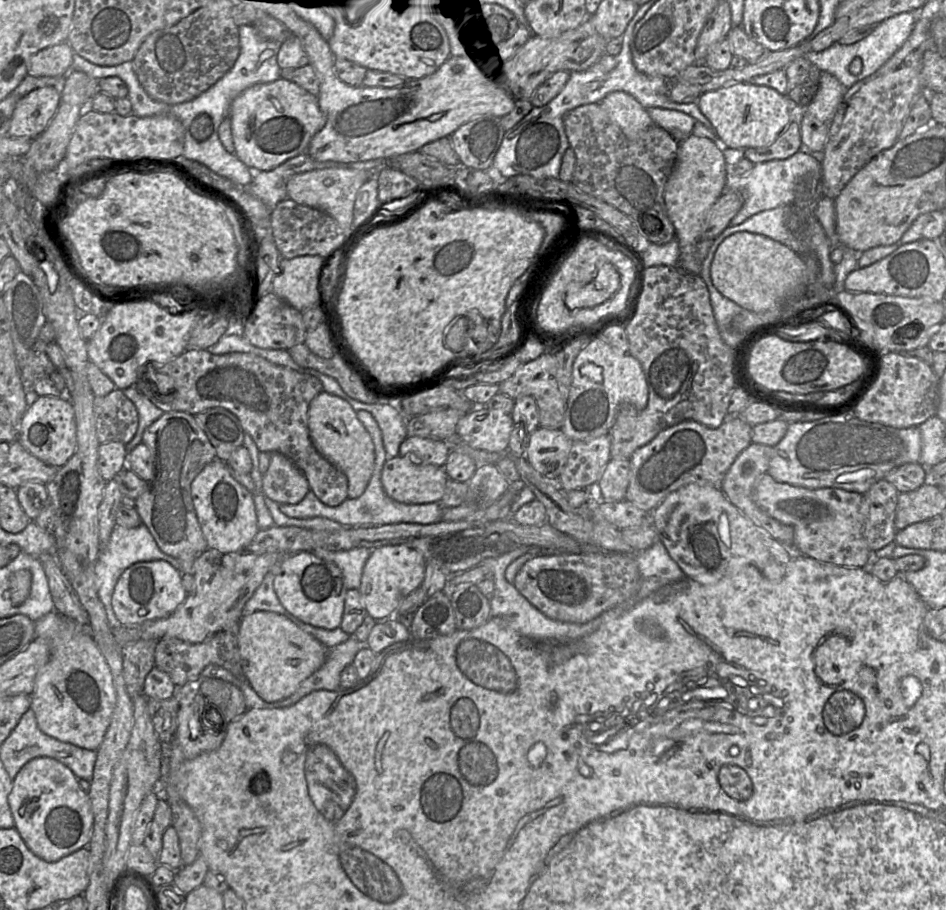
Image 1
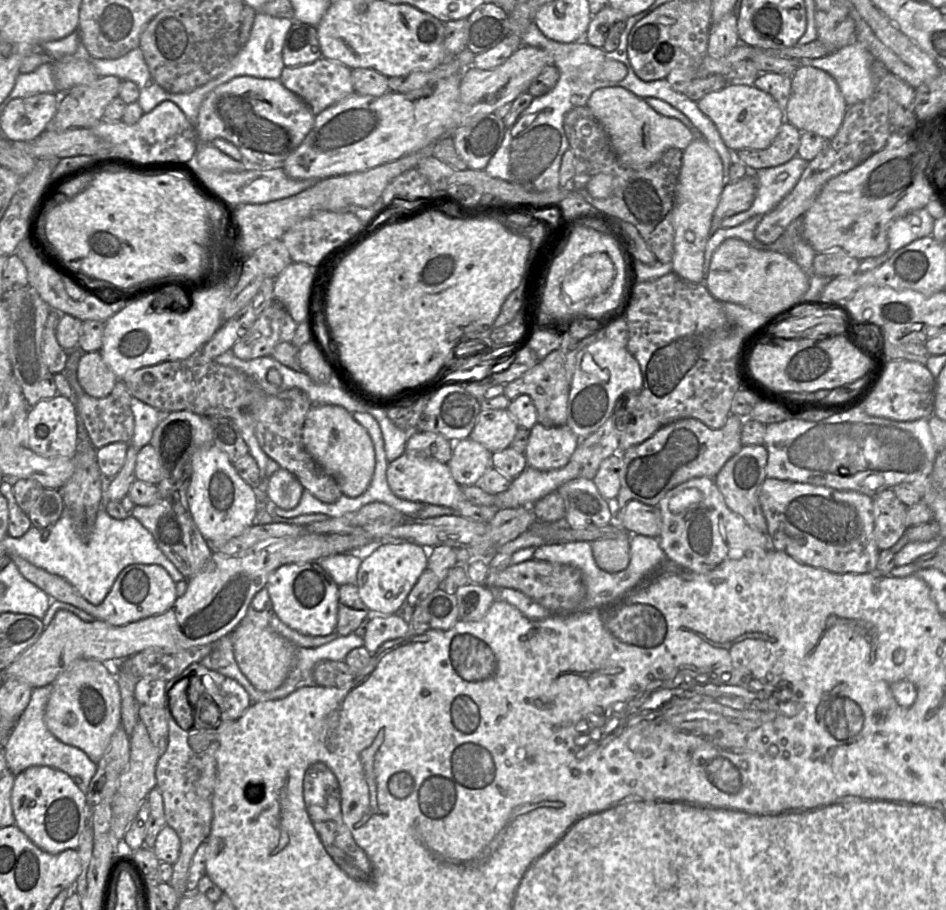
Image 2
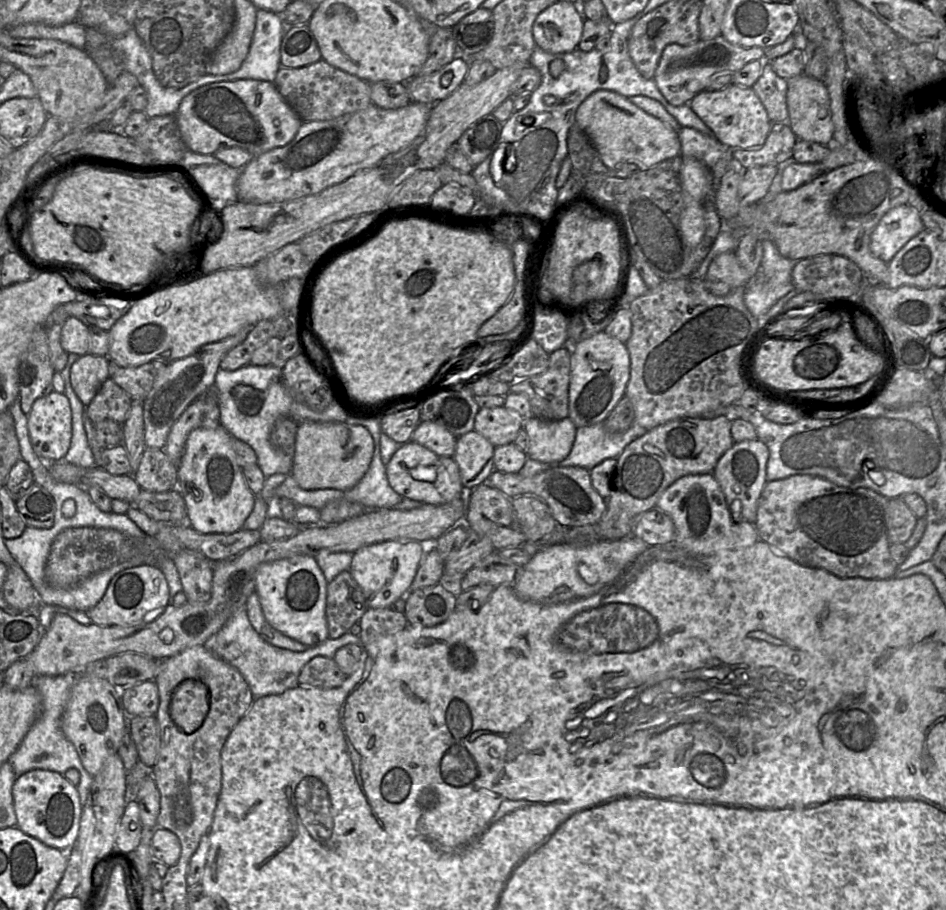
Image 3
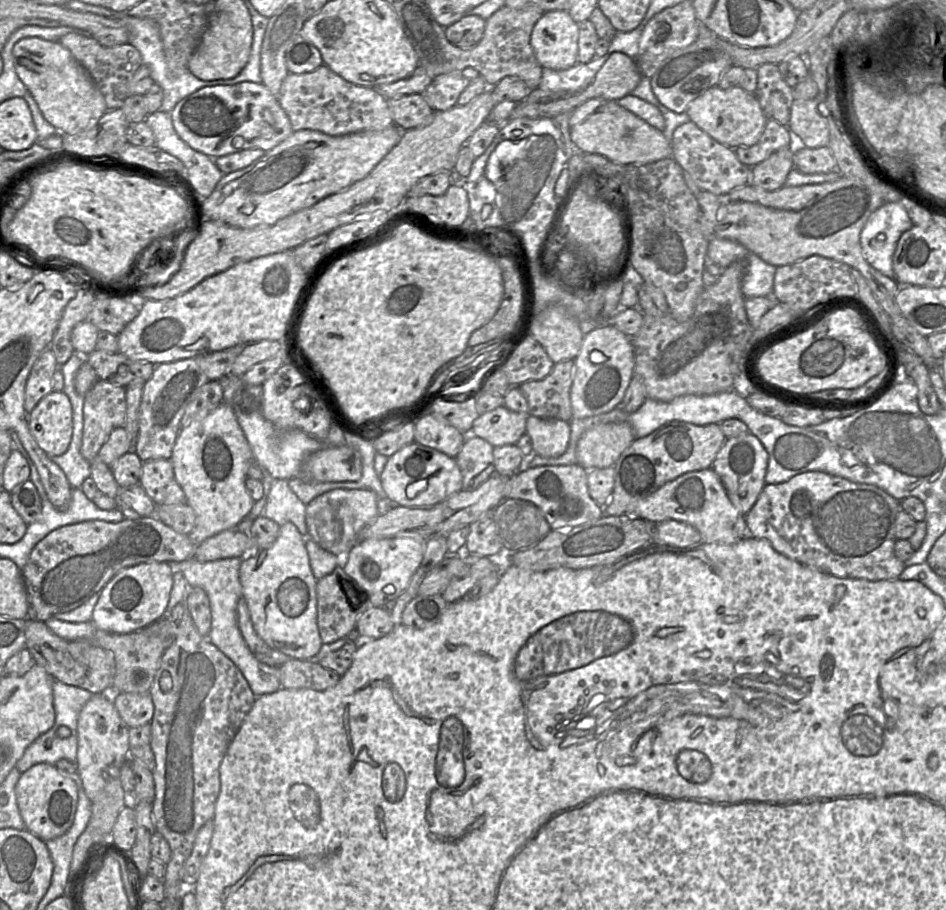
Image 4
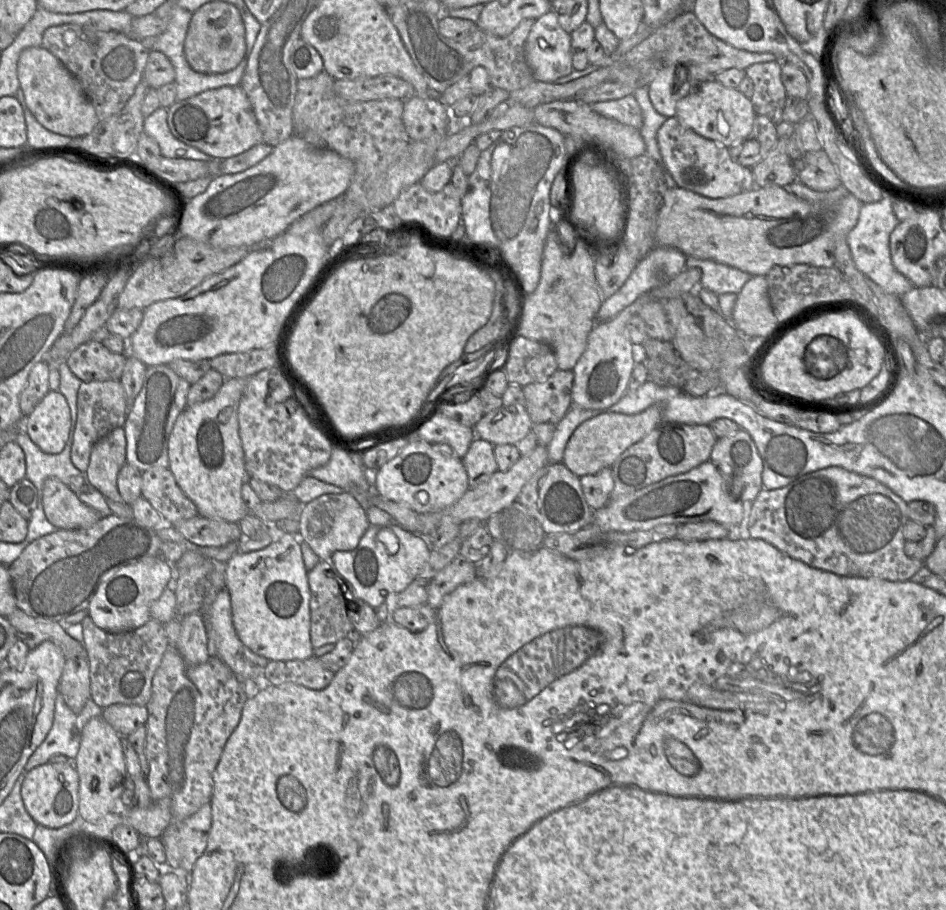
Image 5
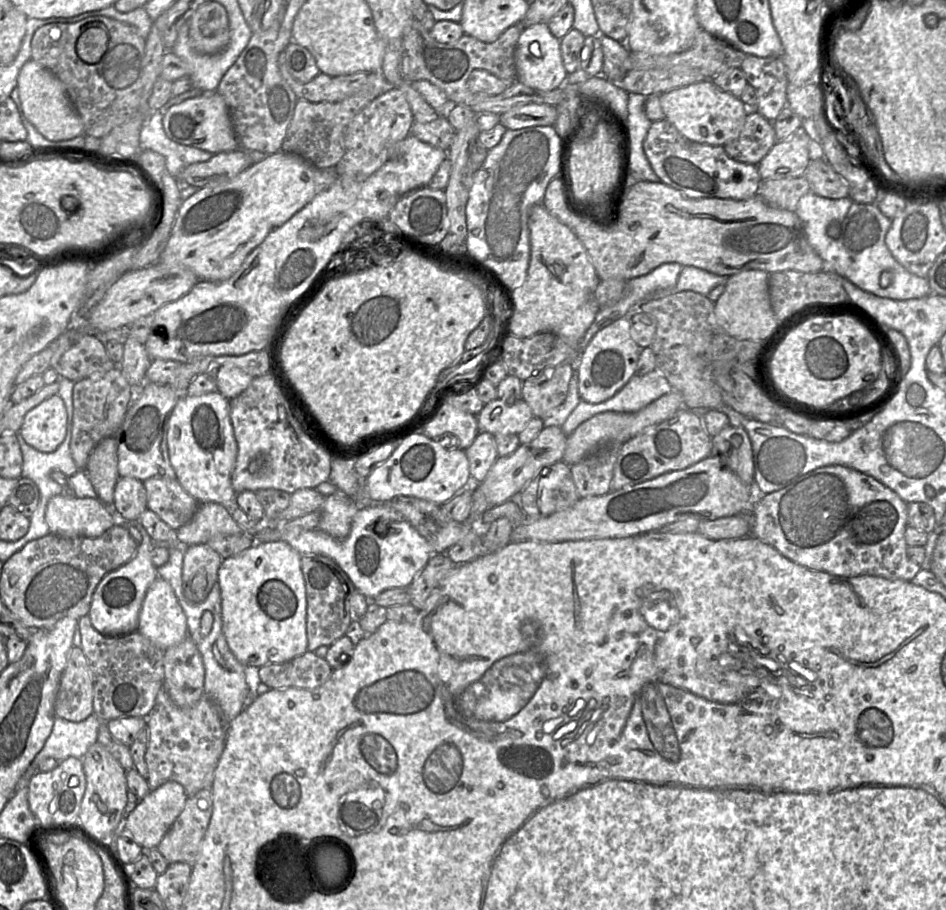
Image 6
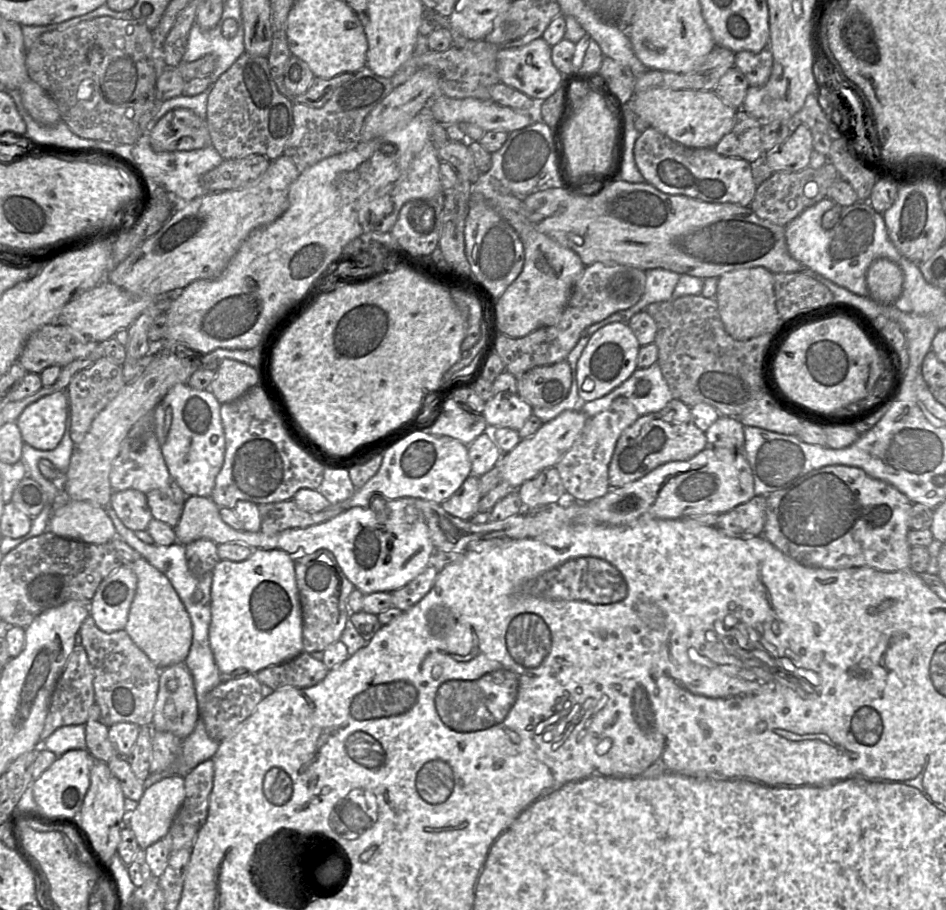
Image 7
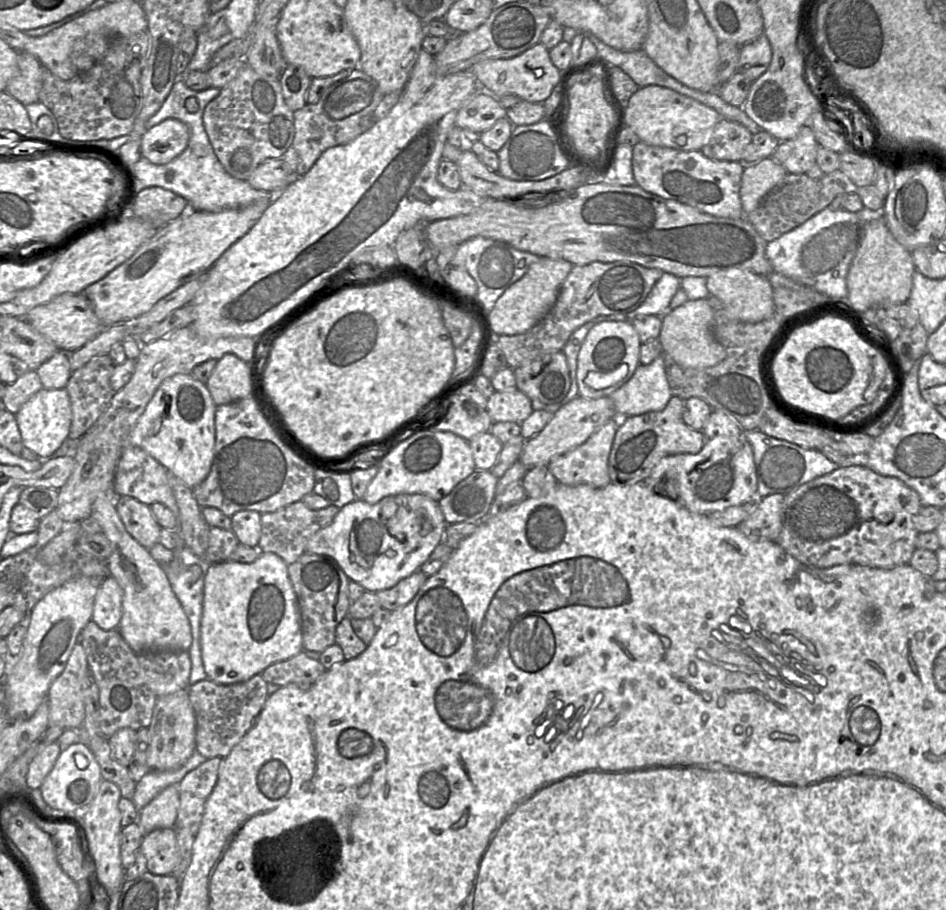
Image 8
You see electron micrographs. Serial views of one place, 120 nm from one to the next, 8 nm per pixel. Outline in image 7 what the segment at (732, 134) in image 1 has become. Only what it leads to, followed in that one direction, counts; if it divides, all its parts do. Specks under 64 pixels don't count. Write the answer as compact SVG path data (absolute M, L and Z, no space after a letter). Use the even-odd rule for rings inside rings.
M652 88L634 95L634 113L646 121L650 127L669 137L671 140L689 148L714 148L724 135L734 126L737 109L725 103L713 91L673 90Z

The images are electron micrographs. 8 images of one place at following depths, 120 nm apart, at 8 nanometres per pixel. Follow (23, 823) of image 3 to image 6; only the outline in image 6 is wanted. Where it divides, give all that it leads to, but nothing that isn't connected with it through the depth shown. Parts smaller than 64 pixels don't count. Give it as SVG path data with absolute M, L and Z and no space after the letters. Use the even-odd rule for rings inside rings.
M68 757L48 772L35 772L28 781L28 804L40 827L67 825L79 821L86 788L82 759Z

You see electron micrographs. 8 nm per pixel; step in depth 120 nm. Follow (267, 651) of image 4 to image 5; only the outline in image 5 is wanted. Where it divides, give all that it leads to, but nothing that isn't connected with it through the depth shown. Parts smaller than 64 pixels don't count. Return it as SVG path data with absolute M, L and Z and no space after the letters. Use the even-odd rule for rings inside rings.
M226 588L220 590L211 605L205 610L206 628L208 632L208 650L210 656L218 656L244 682L248 698L254 697L265 684L264 672L269 660L252 652L246 647L235 631L232 621L231 600Z

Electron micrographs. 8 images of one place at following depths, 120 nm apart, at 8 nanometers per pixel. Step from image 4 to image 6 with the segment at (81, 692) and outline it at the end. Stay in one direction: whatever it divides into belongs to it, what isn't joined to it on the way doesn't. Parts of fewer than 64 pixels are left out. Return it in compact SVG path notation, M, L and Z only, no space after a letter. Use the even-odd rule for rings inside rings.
M94 713L81 722L55 717L49 737L31 763L32 769L37 770L46 758L53 758L57 762L68 757L82 759L89 747L97 742L101 722Z

